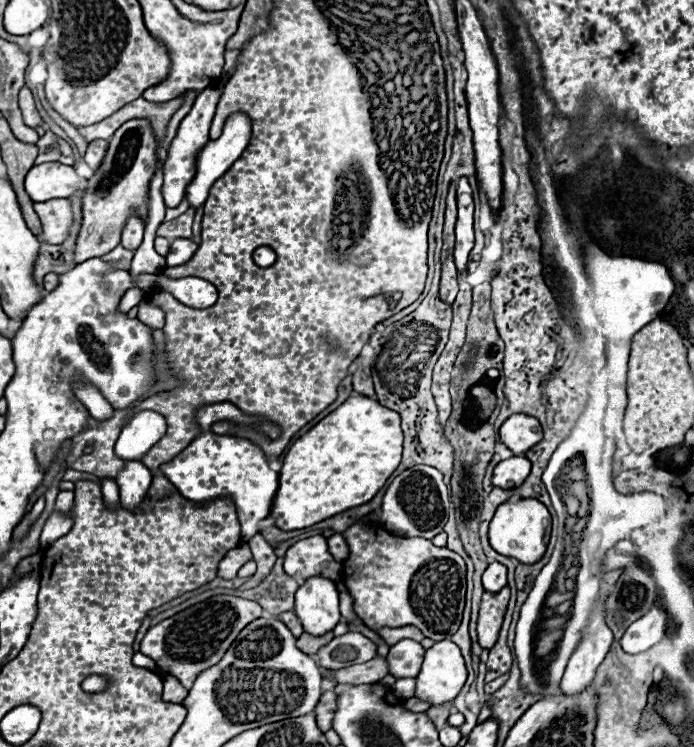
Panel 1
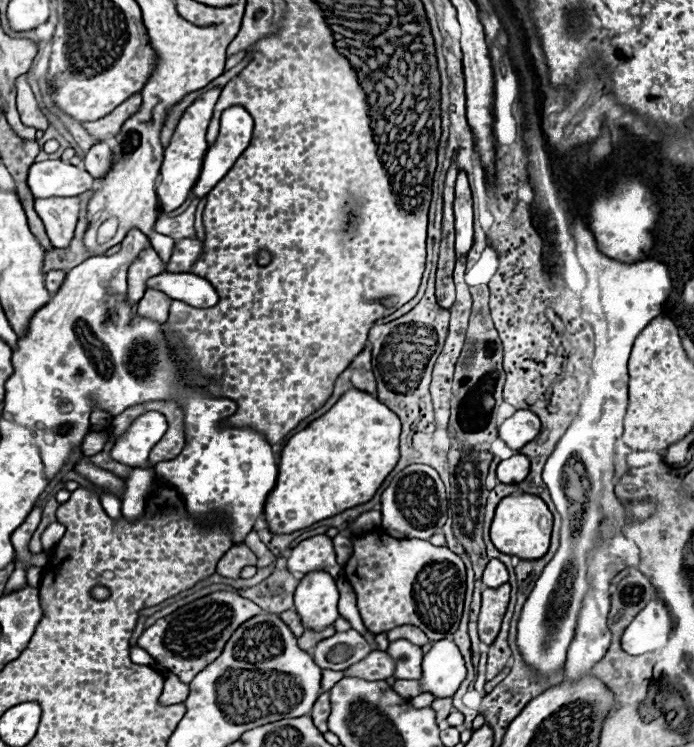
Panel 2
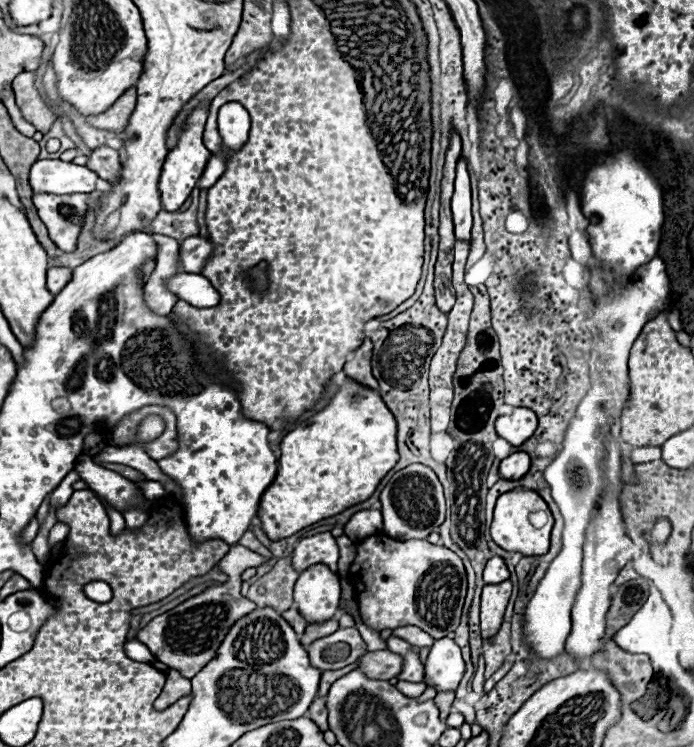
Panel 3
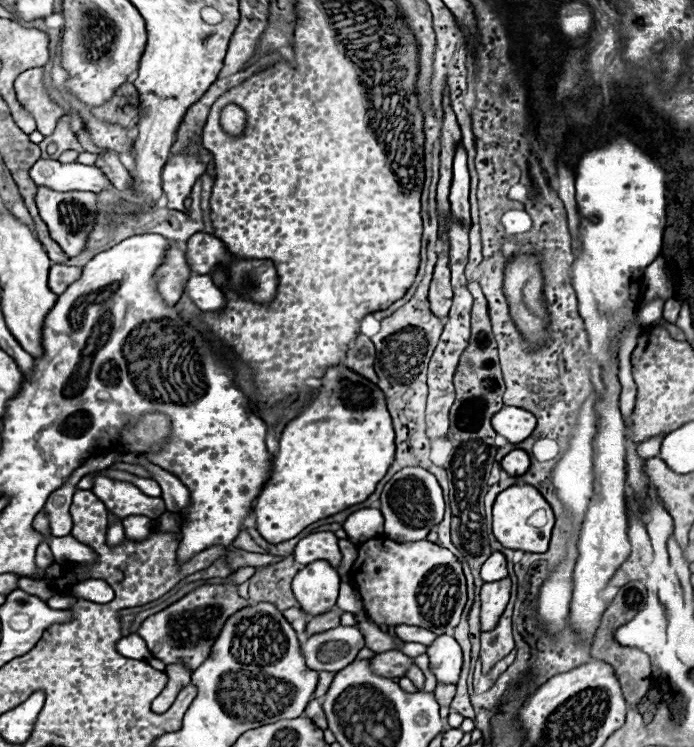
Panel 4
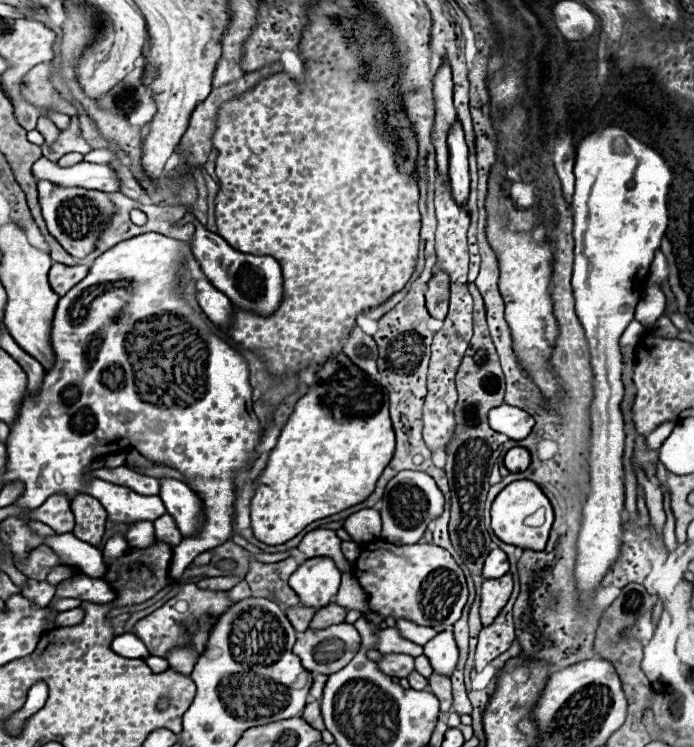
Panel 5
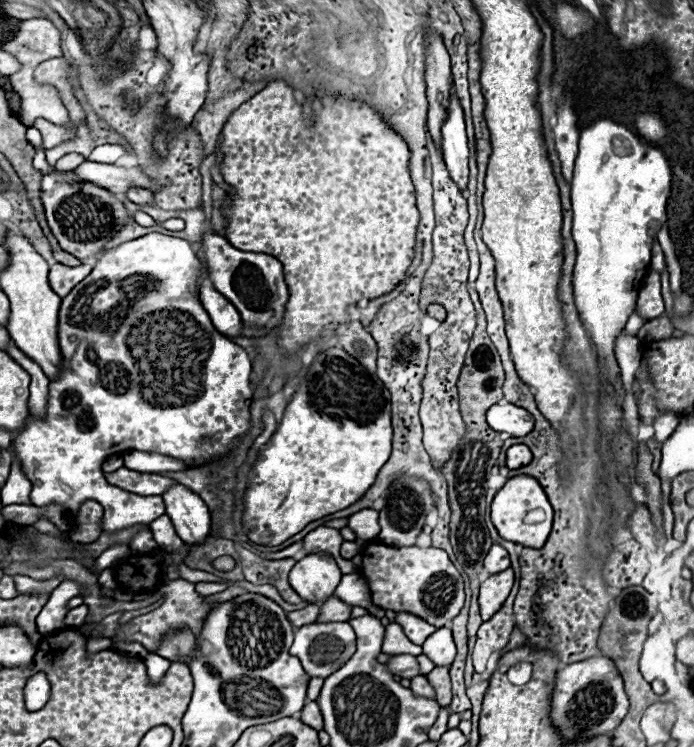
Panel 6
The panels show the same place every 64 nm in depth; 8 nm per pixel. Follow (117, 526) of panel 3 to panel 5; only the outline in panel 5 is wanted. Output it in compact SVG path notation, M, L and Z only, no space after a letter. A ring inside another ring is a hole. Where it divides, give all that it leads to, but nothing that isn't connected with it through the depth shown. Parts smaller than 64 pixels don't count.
M122 534L110 536L104 544L104 562L108 562L110 558L116 558L116 556L122 556L126 550L128 550L128 542L124 540Z

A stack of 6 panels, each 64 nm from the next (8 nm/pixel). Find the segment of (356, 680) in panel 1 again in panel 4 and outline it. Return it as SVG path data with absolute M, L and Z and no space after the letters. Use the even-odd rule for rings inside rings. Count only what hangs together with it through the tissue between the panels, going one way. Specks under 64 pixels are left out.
M390 650L390 652L374 654L374 658L370 658L368 662L370 662L370 670L376 676L402 678L404 672L408 670L408 664L412 664L412 658L408 658L406 654L402 654L398 650Z

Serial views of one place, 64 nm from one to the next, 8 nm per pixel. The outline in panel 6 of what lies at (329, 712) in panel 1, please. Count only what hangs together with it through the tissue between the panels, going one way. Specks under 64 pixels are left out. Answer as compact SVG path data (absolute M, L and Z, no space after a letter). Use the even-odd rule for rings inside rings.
M308 702L308 704L302 708L300 718L304 720L304 724L314 726L316 730L322 730L322 714L320 714L320 708L318 708L316 702Z

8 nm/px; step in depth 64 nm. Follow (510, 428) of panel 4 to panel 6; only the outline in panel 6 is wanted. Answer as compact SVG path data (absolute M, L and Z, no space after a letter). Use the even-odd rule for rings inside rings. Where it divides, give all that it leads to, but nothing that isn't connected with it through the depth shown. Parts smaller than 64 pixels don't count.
M500 400L486 412L488 424L496 432L506 432L512 438L522 438L534 428L534 418L520 406L514 406L506 400Z

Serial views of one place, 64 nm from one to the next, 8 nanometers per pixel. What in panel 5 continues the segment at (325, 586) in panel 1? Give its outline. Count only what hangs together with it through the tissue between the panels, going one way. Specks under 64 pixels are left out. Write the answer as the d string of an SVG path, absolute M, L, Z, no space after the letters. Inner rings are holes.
M312 558L290 576L290 586L306 608L320 610L334 602L340 588L340 570L328 558Z

